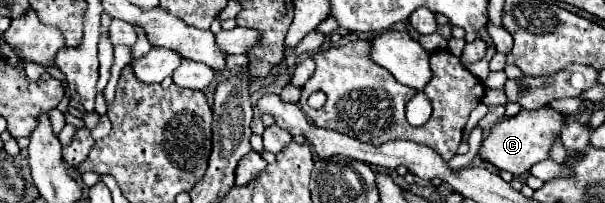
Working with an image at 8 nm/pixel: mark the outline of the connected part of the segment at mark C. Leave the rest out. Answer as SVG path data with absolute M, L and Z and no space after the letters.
M546 106L532 112L520 110L516 116L504 118L502 122L492 126L490 134L480 144L478 156L484 162L490 162L492 166L496 166L498 170L508 170L514 176L524 176L536 162L542 162L548 158L550 146L554 144L554 138L560 134L562 124L564 124L562 114Z

